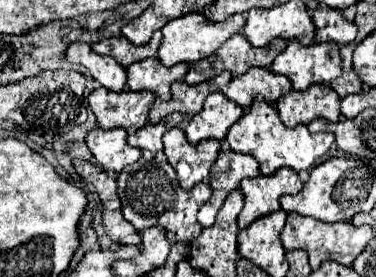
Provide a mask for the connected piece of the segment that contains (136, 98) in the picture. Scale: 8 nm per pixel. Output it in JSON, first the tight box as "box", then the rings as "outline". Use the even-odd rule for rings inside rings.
{"box":[87,87,155,131],"outline":[[[99,87],[89,93],[87,101],[101,129],[121,127],[137,131],[147,123],[147,115],[155,101],[155,95],[149,95],[147,91],[113,93],[105,87]]]}

